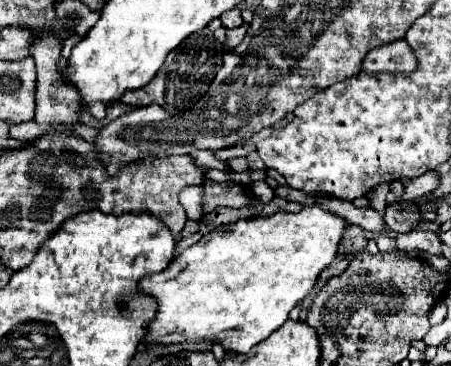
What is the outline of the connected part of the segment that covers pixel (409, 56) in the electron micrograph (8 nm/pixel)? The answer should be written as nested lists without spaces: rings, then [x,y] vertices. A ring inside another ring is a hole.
[[[407,41],[387,43],[383,47],[375,47],[375,51],[367,53],[363,61],[363,71],[399,71],[399,73],[413,73],[417,69],[417,59],[413,49]]]

